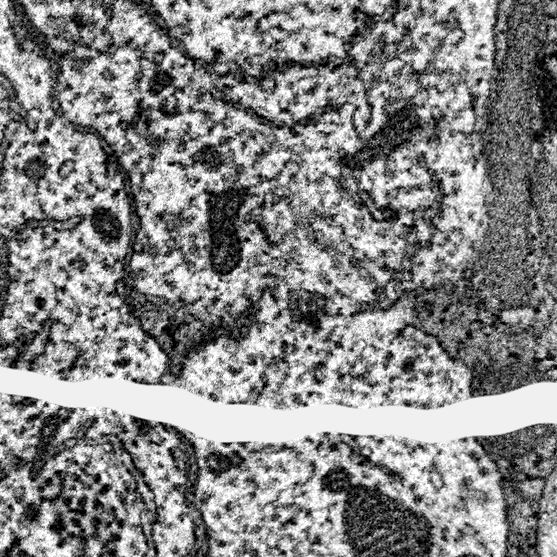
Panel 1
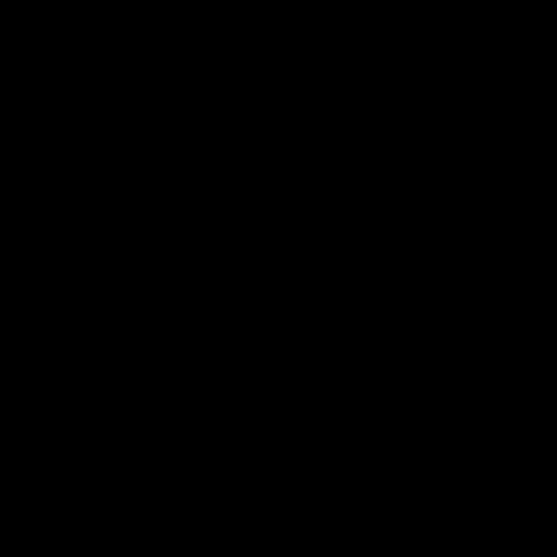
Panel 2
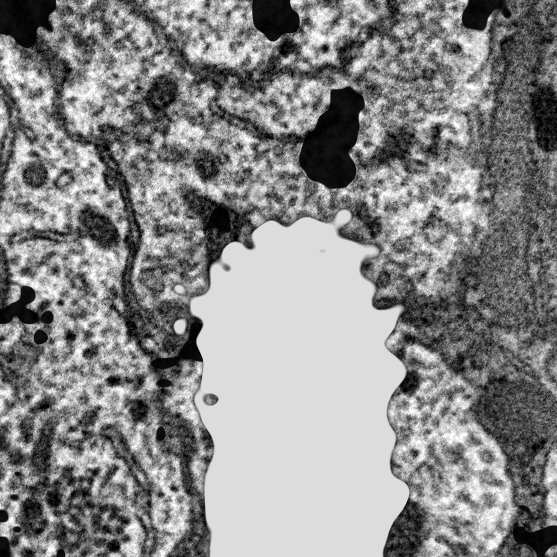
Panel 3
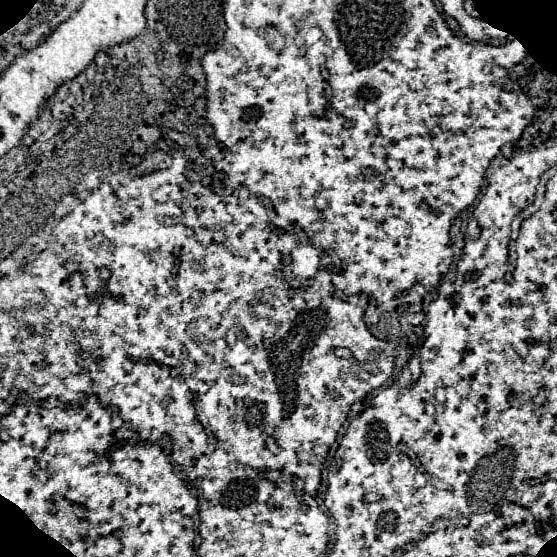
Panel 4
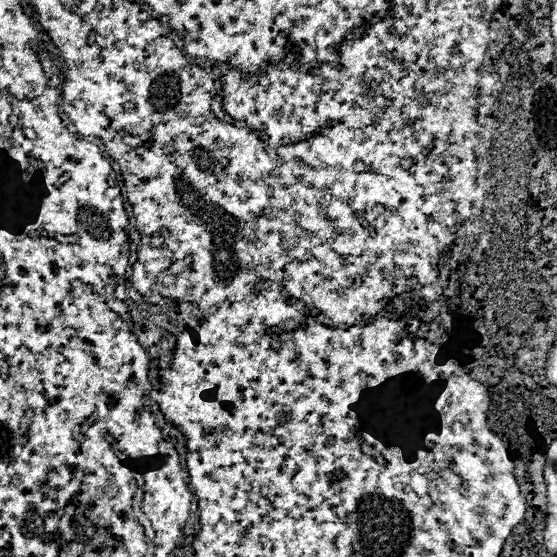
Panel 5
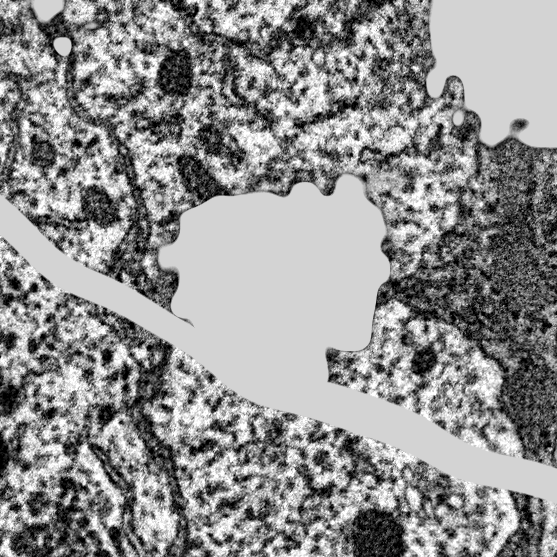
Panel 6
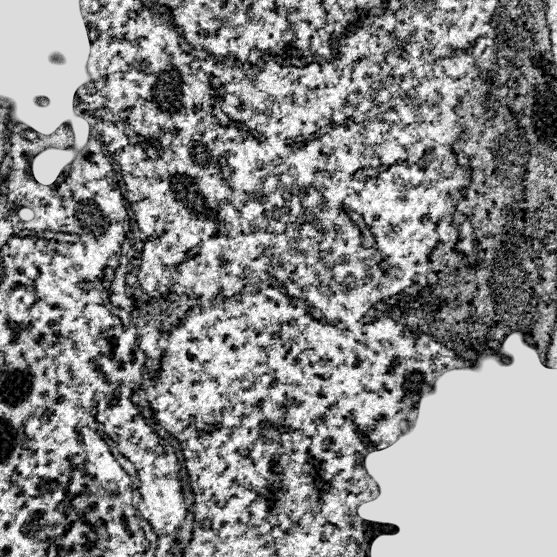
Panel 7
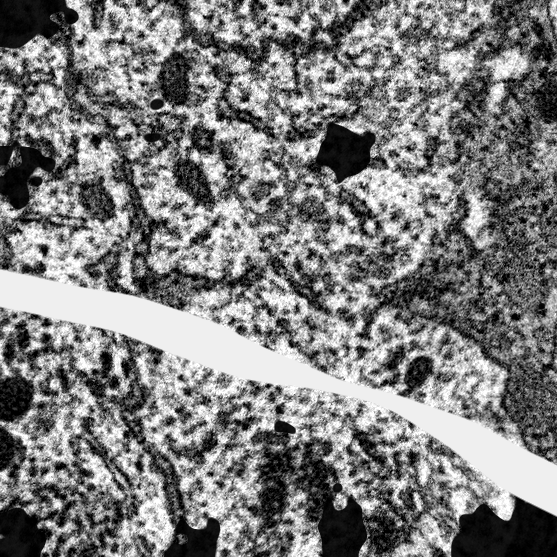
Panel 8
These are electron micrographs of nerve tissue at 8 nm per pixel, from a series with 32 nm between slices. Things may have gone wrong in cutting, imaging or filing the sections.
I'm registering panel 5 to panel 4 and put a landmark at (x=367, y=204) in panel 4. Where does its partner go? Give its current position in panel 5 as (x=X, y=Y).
(x=263, y=393)

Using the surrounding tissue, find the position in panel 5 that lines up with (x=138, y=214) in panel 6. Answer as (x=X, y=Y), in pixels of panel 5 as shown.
(x=130, y=228)

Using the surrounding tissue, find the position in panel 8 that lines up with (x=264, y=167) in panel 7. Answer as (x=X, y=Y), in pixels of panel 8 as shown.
(x=268, y=157)

